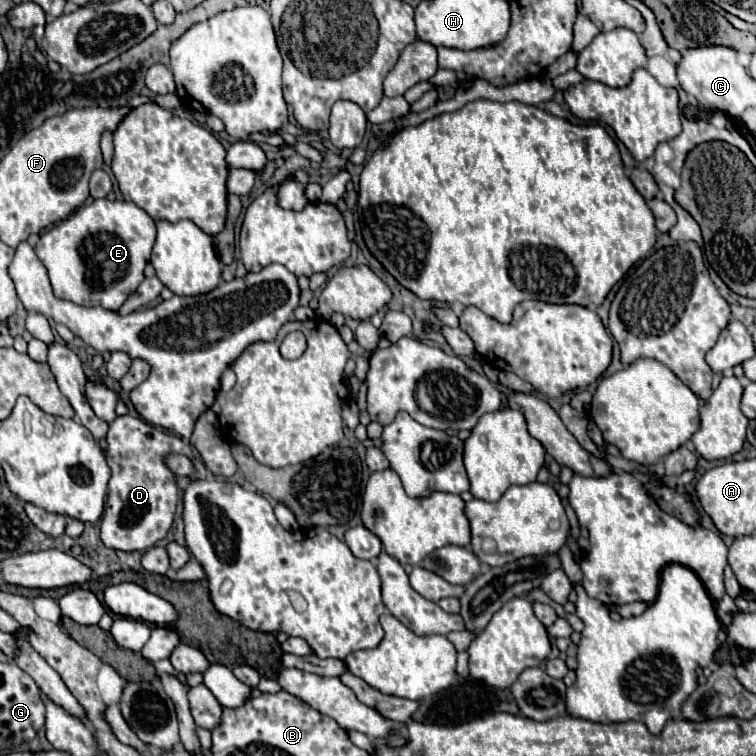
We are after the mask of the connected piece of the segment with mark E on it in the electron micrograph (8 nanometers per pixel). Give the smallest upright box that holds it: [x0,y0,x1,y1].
[35,198,155,310]

